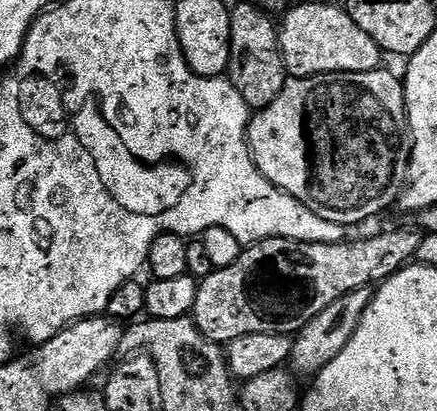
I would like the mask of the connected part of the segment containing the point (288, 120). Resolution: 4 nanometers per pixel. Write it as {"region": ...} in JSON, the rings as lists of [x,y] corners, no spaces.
{"region":[[[381,67],[365,73],[327,73],[313,77],[294,77],[285,83],[278,99],[265,109],[259,110],[248,123],[248,148],[252,150],[252,158],[258,171],[270,183],[274,183],[285,193],[297,197],[310,211],[314,211],[322,219],[330,223],[338,223],[345,227],[356,225],[359,221],[368,221],[379,213],[395,206],[400,199],[400,193],[408,181],[408,168],[412,162],[412,135],[408,128],[408,105],[404,101],[404,83],[398,76],[387,73],[387,68]]]}

